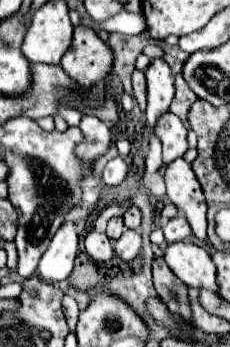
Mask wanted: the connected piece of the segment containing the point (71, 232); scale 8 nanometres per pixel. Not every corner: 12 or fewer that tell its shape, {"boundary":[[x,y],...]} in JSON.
{"boundary":[[64,222],[38,264],[44,282],[70,276],[78,222]]}

